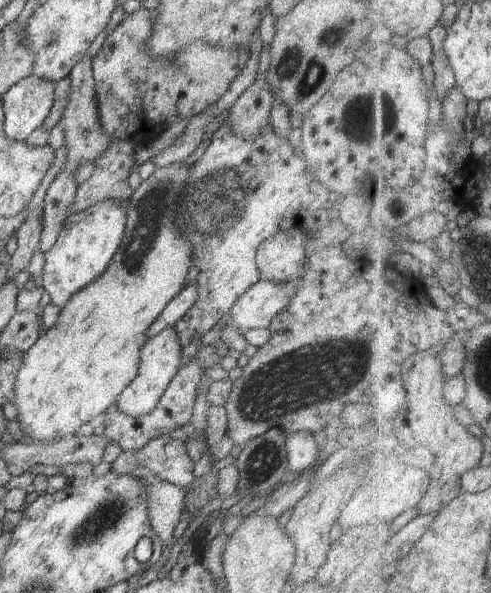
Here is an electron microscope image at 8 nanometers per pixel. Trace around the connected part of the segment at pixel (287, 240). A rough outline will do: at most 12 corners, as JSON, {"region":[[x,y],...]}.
{"region":[[290,228],[256,251],[261,280],[304,272],[307,234]]}

